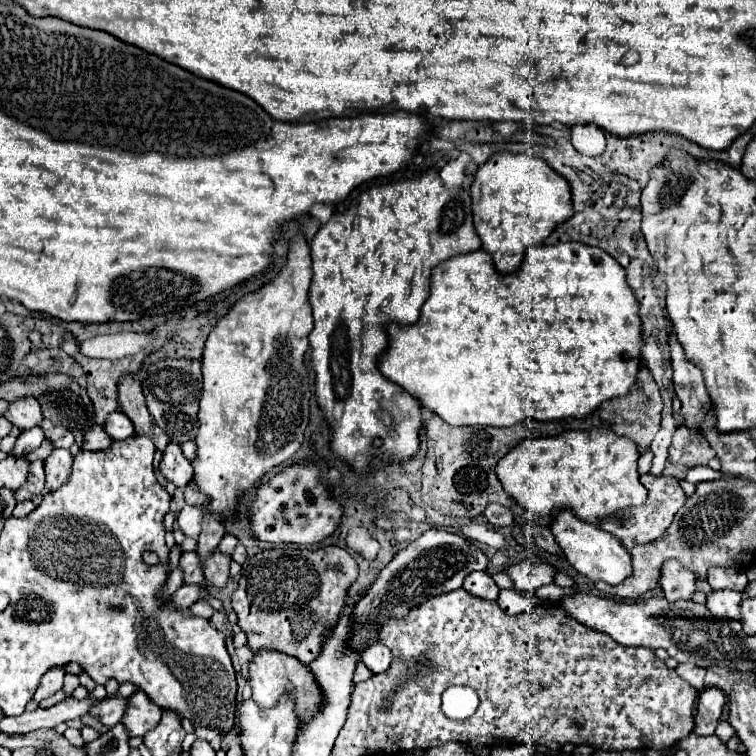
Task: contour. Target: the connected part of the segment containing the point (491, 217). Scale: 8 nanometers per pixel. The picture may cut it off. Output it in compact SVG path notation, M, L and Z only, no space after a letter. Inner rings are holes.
M494 154L478 168L470 196L474 228L482 240L482 250L490 252L494 268L502 274L518 270L526 250L542 244L560 222L572 216L568 182L544 160L530 154Z

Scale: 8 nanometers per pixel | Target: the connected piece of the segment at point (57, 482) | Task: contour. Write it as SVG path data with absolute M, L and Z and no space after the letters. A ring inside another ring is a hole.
M54 448L54 452L44 460L44 468L46 468L46 490L52 492L58 486L66 484L70 478L70 466L74 462L74 456L70 454L70 450L64 448Z

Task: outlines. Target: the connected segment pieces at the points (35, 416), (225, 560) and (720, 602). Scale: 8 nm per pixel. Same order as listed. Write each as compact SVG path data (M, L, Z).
M22 398L18 402L12 402L10 410L4 414L4 418L8 418L20 430L42 426L42 420L44 420L36 398Z
M214 550L214 554L204 564L206 584L218 590L224 590L228 584L228 564L230 564L230 558Z
M716 590L708 594L706 606L716 618L738 620L738 606L742 602L742 592L734 590Z

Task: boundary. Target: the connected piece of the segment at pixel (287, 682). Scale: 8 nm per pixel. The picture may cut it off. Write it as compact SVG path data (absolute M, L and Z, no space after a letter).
M262 650L258 654L254 654L252 662L250 662L250 686L252 686L252 700L262 706L262 708L270 708L276 706L280 702L280 698L286 694L292 702L294 702L294 712L298 718L298 724L304 726L306 720L314 718L314 714L318 714L318 710L322 710L324 706L324 694L312 674L312 670L308 670L308 666L304 666L300 660L288 656L288 654L278 654L278 652L270 652L270 650Z

